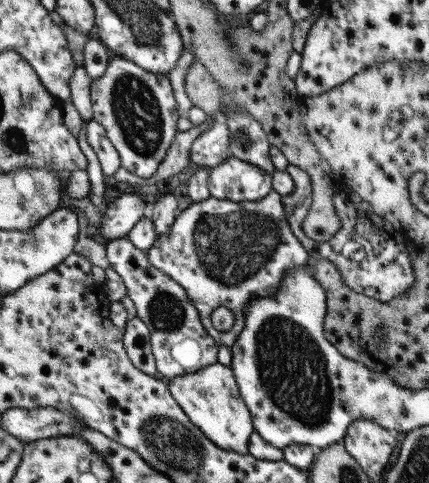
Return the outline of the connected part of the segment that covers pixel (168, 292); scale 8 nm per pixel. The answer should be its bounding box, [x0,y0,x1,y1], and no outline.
[104,237,218,381]

